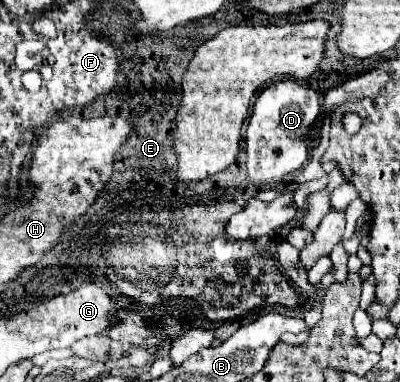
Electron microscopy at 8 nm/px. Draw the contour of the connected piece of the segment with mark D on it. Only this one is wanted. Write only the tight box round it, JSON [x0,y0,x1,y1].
[246,80,322,186]

